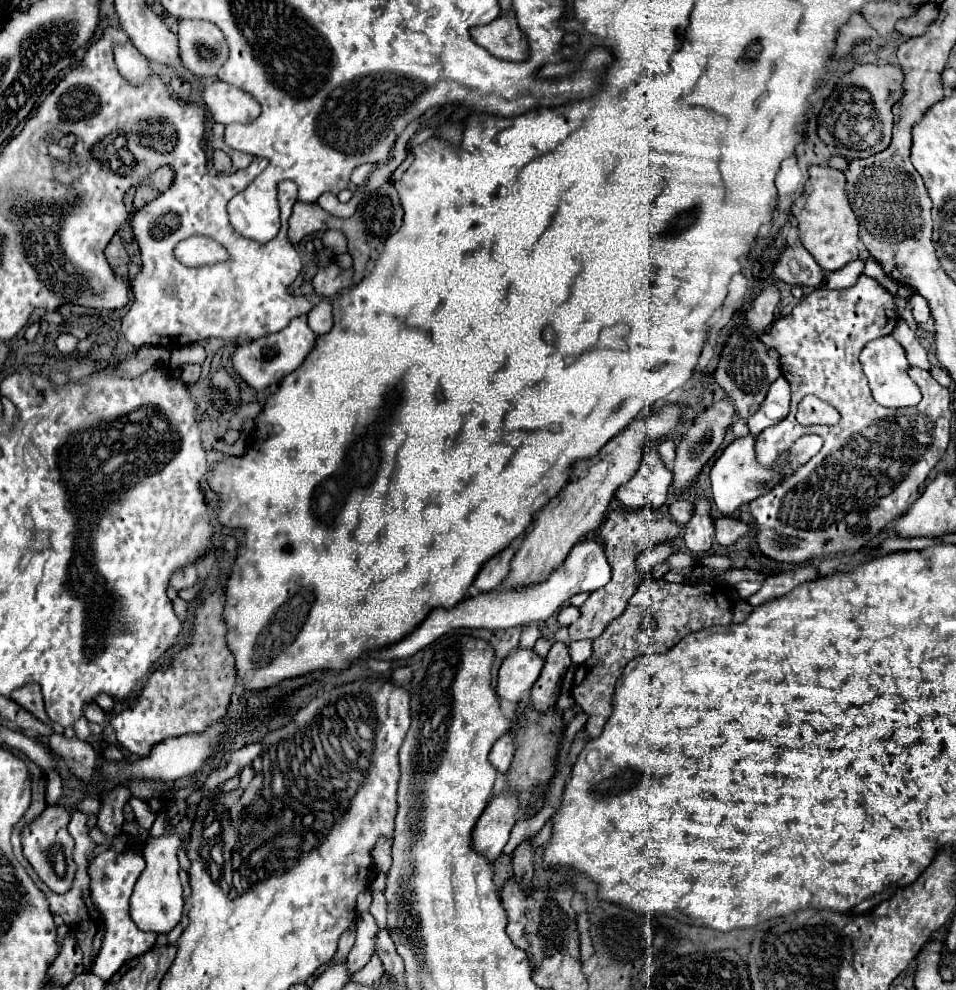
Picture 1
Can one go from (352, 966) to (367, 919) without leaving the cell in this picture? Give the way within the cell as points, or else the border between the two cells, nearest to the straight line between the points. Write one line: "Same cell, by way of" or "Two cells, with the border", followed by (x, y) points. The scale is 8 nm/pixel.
Same cell, by way of (356, 966), (364, 947)

